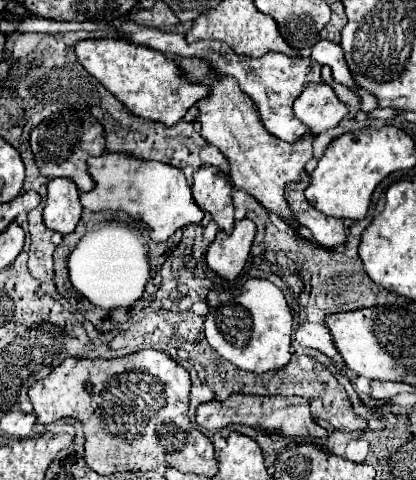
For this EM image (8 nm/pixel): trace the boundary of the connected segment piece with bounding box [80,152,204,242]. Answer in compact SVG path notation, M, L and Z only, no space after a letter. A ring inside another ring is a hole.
M106 152L98 158L88 158L88 170L96 188L80 194L80 202L84 208L98 210L122 210L128 212L134 220L142 220L150 228L150 238L154 242L168 240L178 228L188 224L200 224L204 218L204 210L192 198L192 190L178 168L170 164L154 162L154 160L134 160L128 154Z

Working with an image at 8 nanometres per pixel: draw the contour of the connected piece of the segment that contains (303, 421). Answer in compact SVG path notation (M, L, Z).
M232 394L224 402L210 400L196 408L196 422L206 430L222 430L228 424L248 424L264 432L278 432L282 436L302 436L308 438L308 418L310 404L300 396L250 396L250 394Z

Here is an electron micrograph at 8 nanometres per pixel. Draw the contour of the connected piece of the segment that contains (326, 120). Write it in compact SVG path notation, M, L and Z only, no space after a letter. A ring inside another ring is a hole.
M310 84L294 102L294 114L304 122L312 136L332 130L348 114L348 106L342 104L328 84Z

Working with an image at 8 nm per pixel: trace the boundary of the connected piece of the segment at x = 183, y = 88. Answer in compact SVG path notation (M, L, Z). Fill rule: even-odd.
M122 38L82 40L76 44L76 56L86 72L104 84L104 88L108 88L108 92L112 92L136 116L162 122L166 126L182 120L188 108L210 92L210 88L204 84L190 84L184 80L176 70L178 66L162 52L130 44Z

